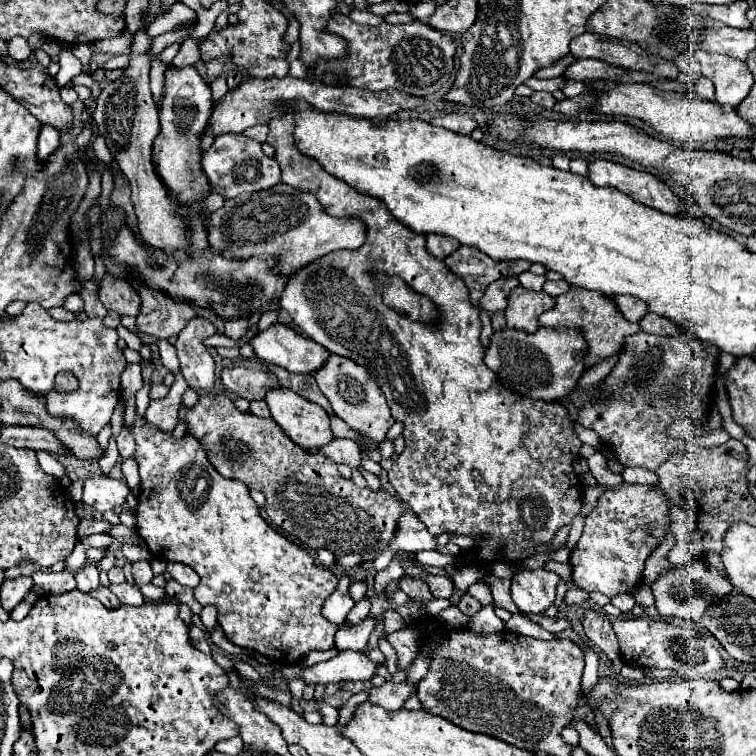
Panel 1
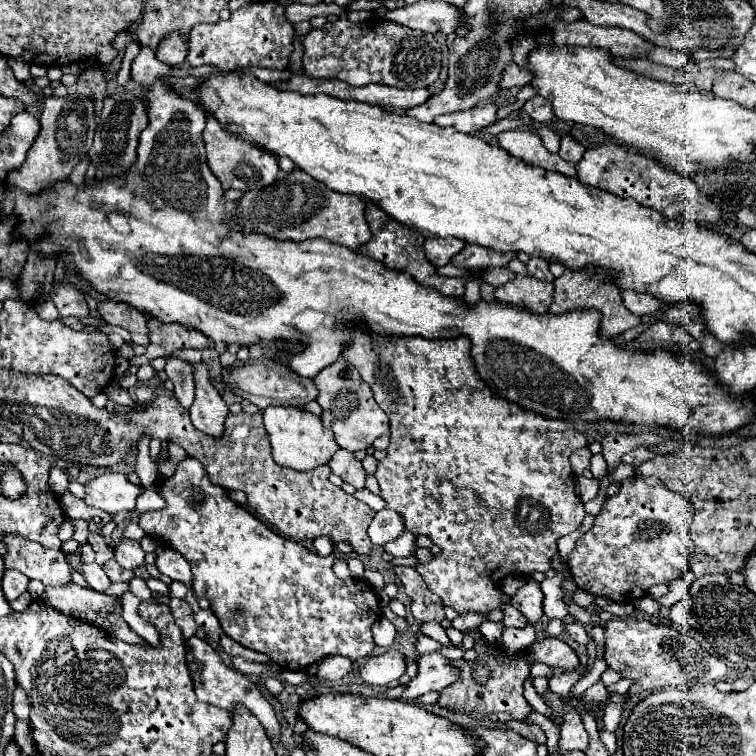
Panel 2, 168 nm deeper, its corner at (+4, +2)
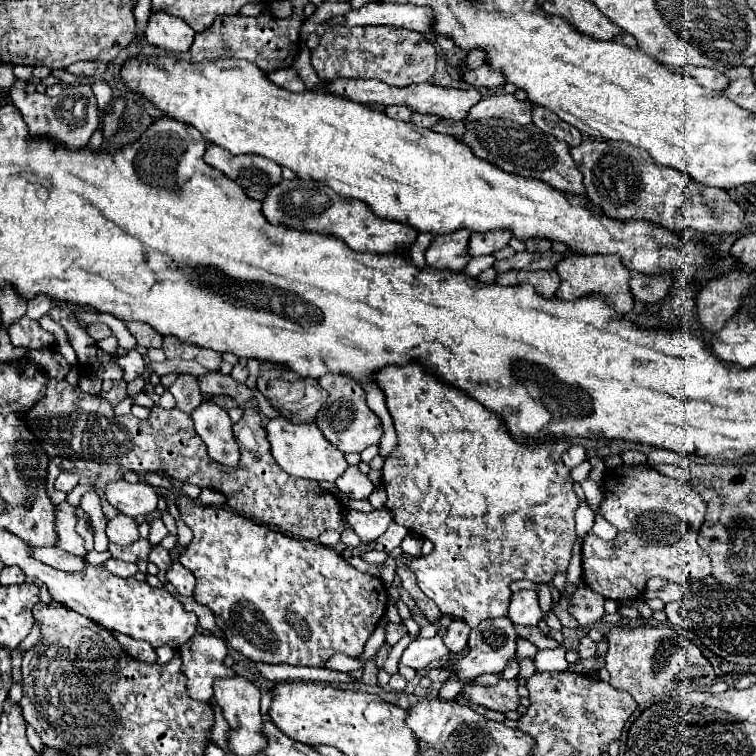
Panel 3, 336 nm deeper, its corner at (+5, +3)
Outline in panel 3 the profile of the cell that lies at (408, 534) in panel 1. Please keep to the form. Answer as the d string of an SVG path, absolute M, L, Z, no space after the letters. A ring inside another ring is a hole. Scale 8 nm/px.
M386 507L376 509L372 513L360 513L354 509L346 509L344 517L346 517L346 523L356 531L360 541L376 541L392 523L392 515L390 511L386 511Z

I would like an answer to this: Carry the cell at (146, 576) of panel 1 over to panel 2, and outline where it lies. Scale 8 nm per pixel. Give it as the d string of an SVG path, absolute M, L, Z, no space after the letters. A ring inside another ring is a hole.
M121 540L117 550L115 550L115 560L125 568L125 570L137 570L139 566L145 564L145 552L141 550L139 542L133 540Z

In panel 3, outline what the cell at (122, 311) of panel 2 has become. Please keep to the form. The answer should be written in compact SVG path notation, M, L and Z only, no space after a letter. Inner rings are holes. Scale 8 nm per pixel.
M126 323L126 327L136 337L138 345L144 345L146 349L162 347L162 335L158 335L150 325L144 325L144 323Z

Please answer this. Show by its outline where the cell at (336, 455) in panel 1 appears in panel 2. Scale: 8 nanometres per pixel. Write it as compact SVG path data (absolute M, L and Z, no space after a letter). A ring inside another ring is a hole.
M339 448L339 450L331 456L329 466L331 466L331 470L333 470L335 474L339 474L345 482L353 484L357 490L361 490L361 488L365 486L365 470L363 470L361 462L355 460L353 452Z

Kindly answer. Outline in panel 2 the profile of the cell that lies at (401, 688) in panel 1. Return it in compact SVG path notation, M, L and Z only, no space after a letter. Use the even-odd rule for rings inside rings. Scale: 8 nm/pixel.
M439 652L423 654L419 660L417 676L409 680L409 684L405 684L405 692L401 694L401 700L411 702L421 694L445 688L447 684L455 682L455 676L457 676L457 670L443 654Z

